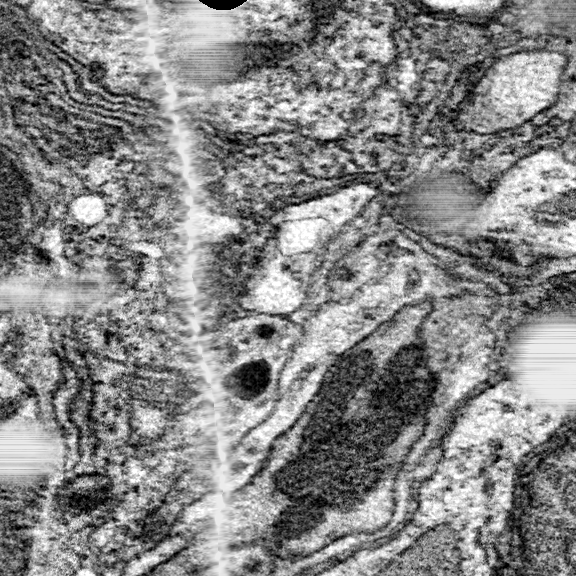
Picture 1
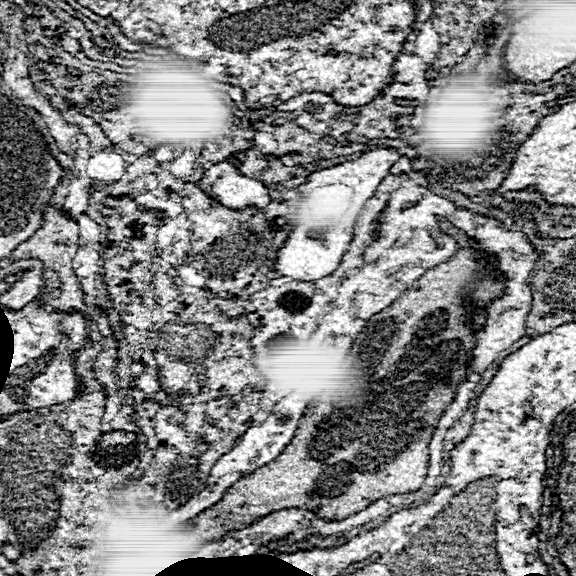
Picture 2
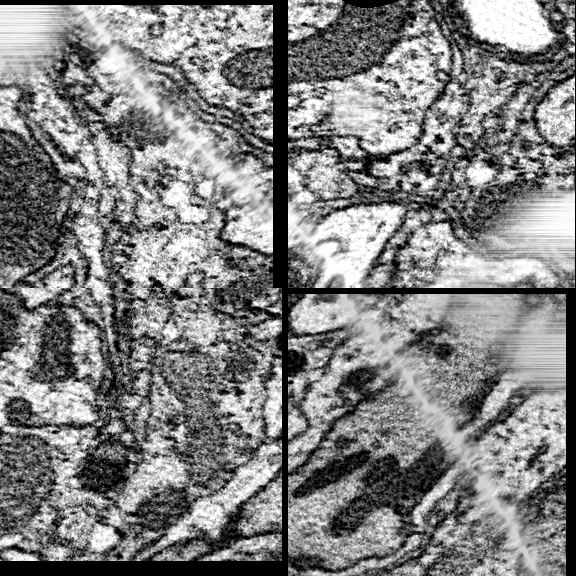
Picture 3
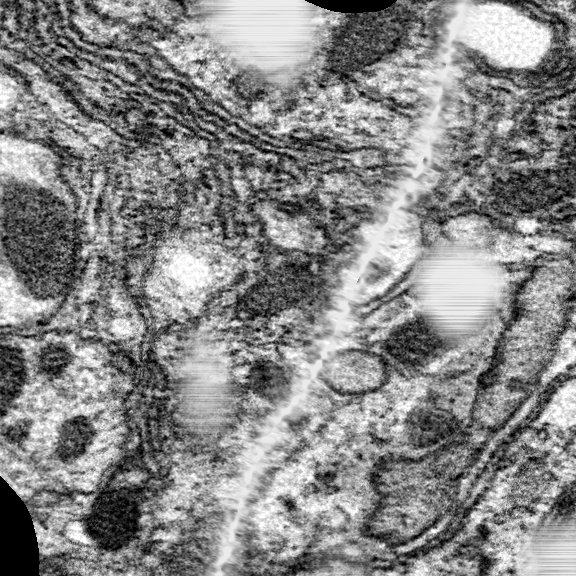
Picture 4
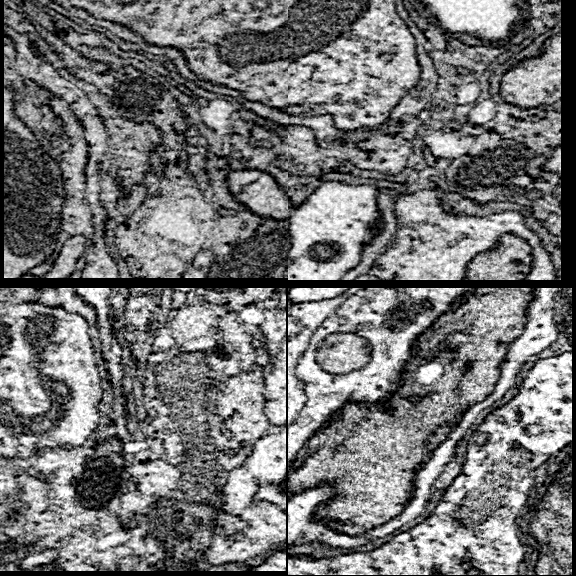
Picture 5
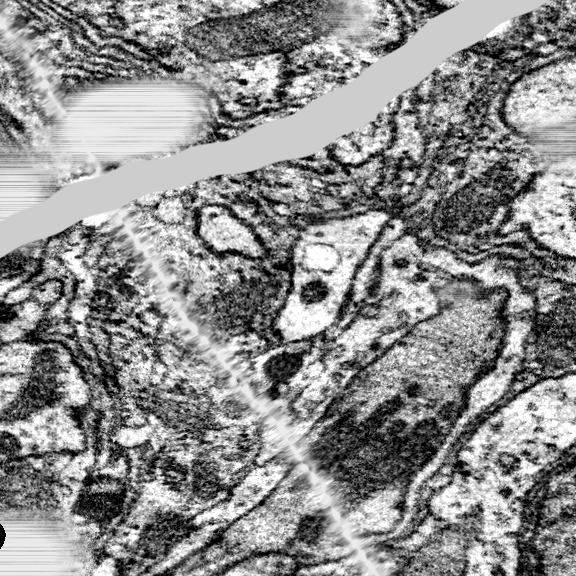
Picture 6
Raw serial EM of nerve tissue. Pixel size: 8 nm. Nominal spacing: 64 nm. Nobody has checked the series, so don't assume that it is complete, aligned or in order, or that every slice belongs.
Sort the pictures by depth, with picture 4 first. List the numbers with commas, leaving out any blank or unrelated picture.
4, 5, 3, 6, 2, 1

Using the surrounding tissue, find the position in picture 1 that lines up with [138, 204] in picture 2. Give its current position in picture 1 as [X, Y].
[118, 248]

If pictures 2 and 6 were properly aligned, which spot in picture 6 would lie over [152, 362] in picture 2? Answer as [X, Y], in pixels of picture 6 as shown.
[138, 420]

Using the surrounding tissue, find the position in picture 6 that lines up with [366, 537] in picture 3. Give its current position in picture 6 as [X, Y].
[364, 512]

